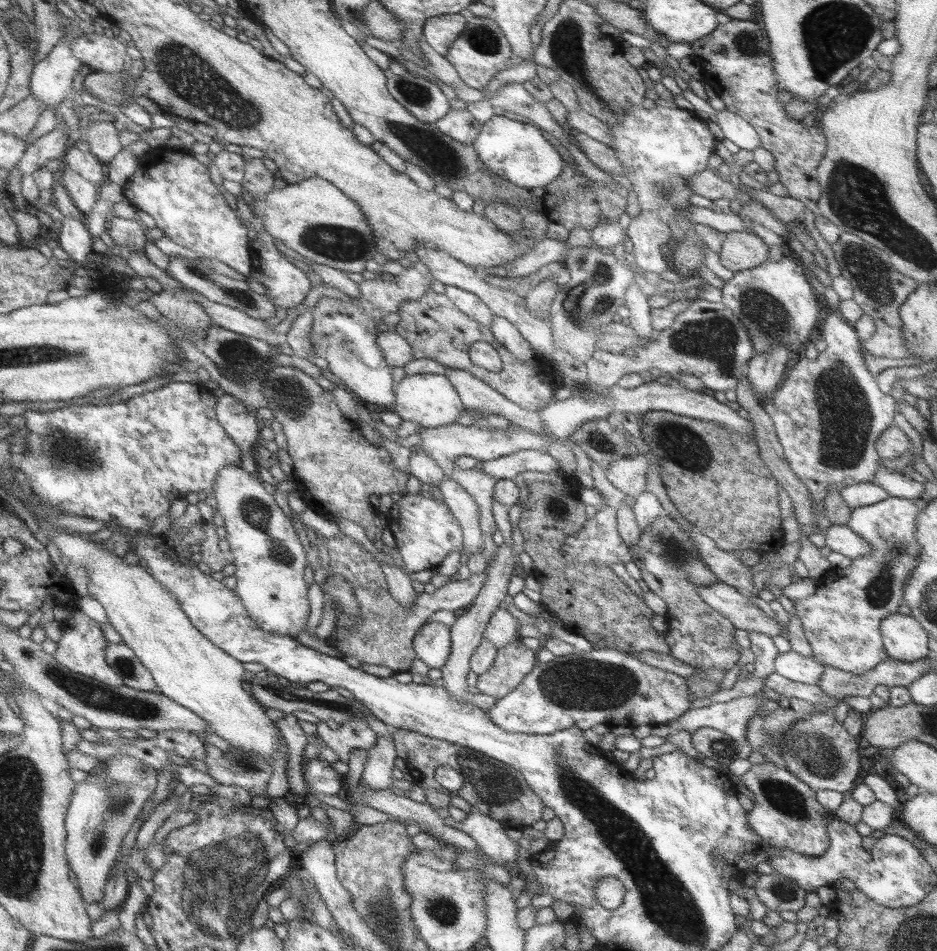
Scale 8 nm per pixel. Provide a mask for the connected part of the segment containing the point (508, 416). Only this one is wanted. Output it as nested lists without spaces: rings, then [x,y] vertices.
[[[445,368],[445,374],[447,374],[447,380],[453,384],[453,388],[457,390],[457,396],[465,410],[479,412],[479,414],[495,414],[505,418],[509,424],[517,424],[525,430],[541,432],[537,412],[523,410],[521,406],[509,402],[497,390],[493,390],[491,386],[487,386],[485,382],[481,382],[479,378],[471,376],[465,370]]]

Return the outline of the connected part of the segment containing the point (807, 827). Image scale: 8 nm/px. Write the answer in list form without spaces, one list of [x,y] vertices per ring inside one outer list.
[[[765,760],[763,764],[751,764],[751,768],[735,780],[739,780],[753,794],[753,808],[749,812],[745,810],[745,818],[749,830],[757,838],[777,850],[785,848],[809,858],[817,858],[827,850],[827,846],[831,844],[831,840],[827,838],[829,814],[815,800],[815,792],[807,784],[797,780],[787,770],[775,768],[769,760]]]

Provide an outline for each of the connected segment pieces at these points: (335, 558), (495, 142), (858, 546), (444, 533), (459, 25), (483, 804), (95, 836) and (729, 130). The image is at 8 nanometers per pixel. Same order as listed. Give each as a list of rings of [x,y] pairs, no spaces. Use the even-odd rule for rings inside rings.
[[[343,534],[325,538],[323,542],[327,548],[327,566],[329,566],[323,582],[327,578],[341,578],[349,586],[349,592],[357,604],[357,616],[353,618],[353,622],[349,626],[345,626],[345,622],[341,618],[341,622],[333,630],[335,640],[331,644],[341,652],[341,656],[347,662],[353,662],[355,666],[377,664],[377,666],[393,670],[393,674],[409,672],[413,658],[417,658],[415,650],[413,650],[413,636],[427,622],[427,618],[441,610],[459,614],[459,612],[471,608],[471,602],[477,598],[477,594],[485,582],[485,574],[477,574],[467,580],[447,582],[431,594],[425,594],[425,592],[415,594],[411,604],[397,604],[387,592],[385,576],[381,572],[379,562],[375,562],[373,554],[369,554],[367,550],[363,550],[361,544],[353,542],[349,536],[343,536]]]
[[[491,116],[485,124],[481,124],[479,134],[473,140],[471,148],[475,150],[477,158],[481,158],[481,162],[493,174],[505,178],[507,182],[511,182],[515,186],[521,186],[525,190],[535,190],[535,192],[539,192],[543,186],[553,182],[565,166],[563,158],[539,134],[537,128],[521,124],[521,122],[507,120],[505,116]]]
[[[847,524],[845,526],[829,526],[825,532],[825,548],[829,552],[837,552],[841,556],[845,556],[847,560],[857,560],[857,558],[865,558],[871,548],[869,544],[855,534]]]
[[[405,494],[401,496],[401,500],[389,502],[389,504],[391,508],[385,514],[387,530],[395,538],[395,548],[399,550],[405,576],[417,574],[423,570],[435,570],[449,552],[461,552],[463,534],[457,526],[457,520],[441,500],[423,498],[421,494],[415,494],[415,496]]]
[[[443,14],[443,16],[435,16],[429,18],[423,24],[423,40],[441,56],[447,54],[449,46],[459,38],[461,30],[465,28],[465,18],[461,18],[459,14]]]
[[[393,730],[393,742],[395,742],[395,750],[397,750],[397,760],[405,764],[405,768],[409,770],[413,782],[421,788],[433,788],[433,790],[443,790],[441,784],[435,780],[435,768],[447,766],[447,768],[455,768],[461,776],[463,776],[463,786],[459,790],[455,790],[453,794],[463,798],[469,806],[477,808],[481,814],[501,822],[501,828],[521,828],[521,826],[529,826],[533,822],[541,820],[541,808],[545,806],[541,802],[541,798],[537,794],[533,794],[533,790],[527,786],[527,782],[523,780],[521,772],[497,762],[481,752],[469,750],[465,746],[457,746],[457,744],[449,744],[437,738],[429,738],[425,734],[417,734],[413,730]]]
[[[111,754],[111,758],[103,758],[99,760],[99,766],[93,768],[91,772],[87,772],[89,776],[85,778],[85,782],[75,784],[71,798],[69,798],[69,808],[65,814],[65,858],[67,864],[71,868],[71,872],[77,878],[77,888],[81,892],[81,898],[87,904],[97,904],[103,896],[103,886],[107,884],[107,872],[113,868],[115,858],[119,856],[119,848],[121,842],[125,840],[125,836],[129,834],[133,822],[139,816],[139,810],[143,808],[145,800],[155,792],[155,776],[157,770],[151,766],[145,766],[141,760],[127,756],[127,754]]]
[[[727,110],[715,112],[715,116],[717,116],[715,124],[723,132],[723,140],[729,140],[739,150],[747,150],[747,152],[753,152],[759,148],[759,138],[757,138],[753,126],[749,126],[745,120],[741,120],[739,116],[735,116]]]

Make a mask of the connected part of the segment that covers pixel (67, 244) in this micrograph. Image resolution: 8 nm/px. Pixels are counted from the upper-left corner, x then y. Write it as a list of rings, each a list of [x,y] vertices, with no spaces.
[[[63,218],[63,224],[55,226],[59,248],[69,256],[75,266],[85,264],[85,256],[91,252],[91,234],[85,224],[71,218]]]

